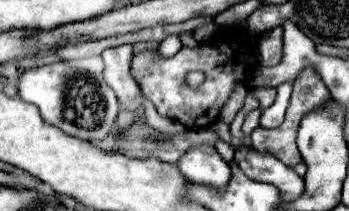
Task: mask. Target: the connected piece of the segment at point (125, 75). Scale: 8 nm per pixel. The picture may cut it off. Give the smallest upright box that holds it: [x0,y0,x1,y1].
[102,45,142,113]

